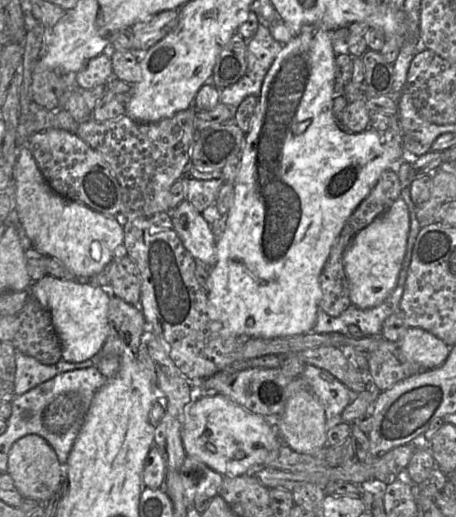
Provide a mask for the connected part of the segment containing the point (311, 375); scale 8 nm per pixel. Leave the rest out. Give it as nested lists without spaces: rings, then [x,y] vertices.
[[[305,365],[301,376],[324,407],[327,430],[341,423],[342,412],[353,401],[355,393],[330,372],[314,365]]]

